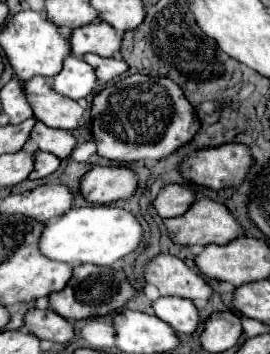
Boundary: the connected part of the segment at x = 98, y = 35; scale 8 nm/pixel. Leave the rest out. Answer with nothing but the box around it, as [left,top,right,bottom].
[69,22,121,56]

